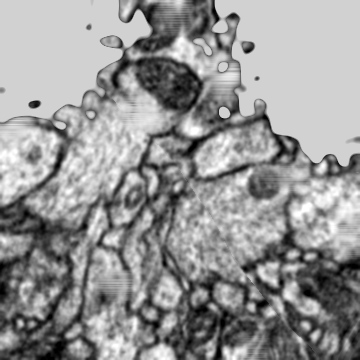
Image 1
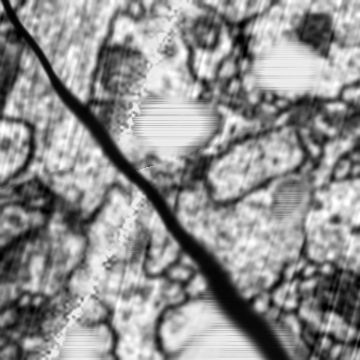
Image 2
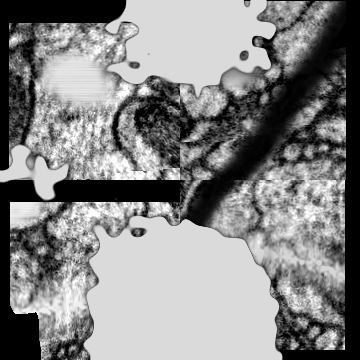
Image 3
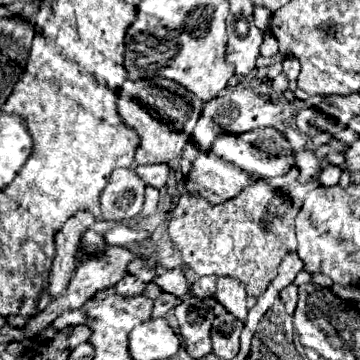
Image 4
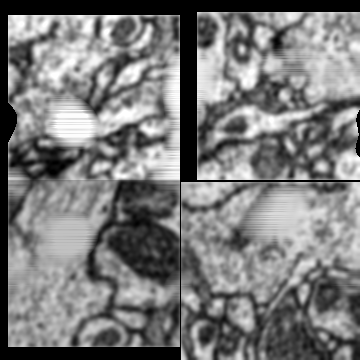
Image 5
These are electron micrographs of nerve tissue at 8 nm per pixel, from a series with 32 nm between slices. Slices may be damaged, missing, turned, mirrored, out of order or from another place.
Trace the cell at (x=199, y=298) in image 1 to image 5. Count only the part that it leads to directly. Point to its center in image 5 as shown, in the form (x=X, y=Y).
(x=216, y=308)

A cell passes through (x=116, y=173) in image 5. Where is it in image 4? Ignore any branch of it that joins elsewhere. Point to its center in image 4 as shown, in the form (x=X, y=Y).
(x=115, y=316)

